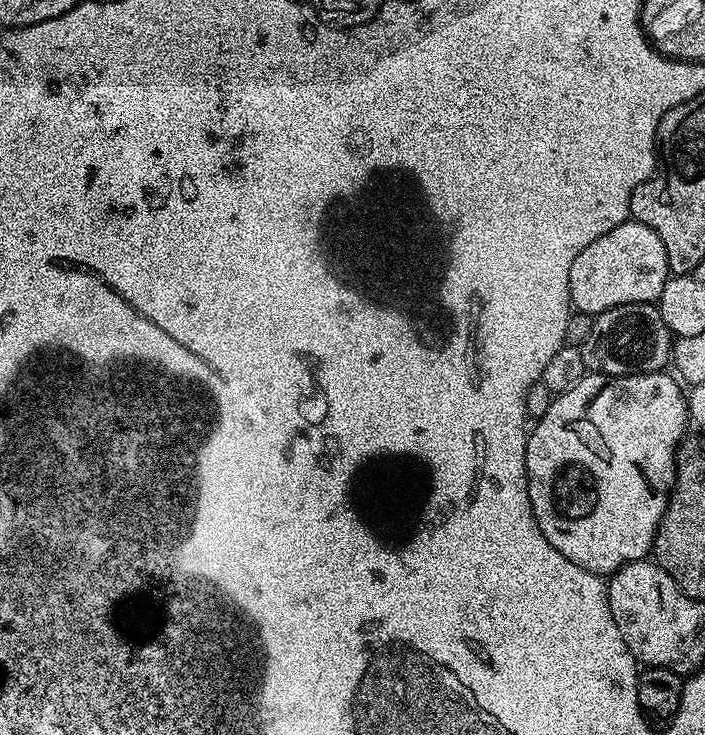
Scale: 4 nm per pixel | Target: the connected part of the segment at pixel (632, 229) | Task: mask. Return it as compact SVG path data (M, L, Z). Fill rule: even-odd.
M631 218L614 226L610 234L594 238L570 266L571 307L577 312L599 314L623 304L642 304L659 301L670 279L666 246L650 226Z

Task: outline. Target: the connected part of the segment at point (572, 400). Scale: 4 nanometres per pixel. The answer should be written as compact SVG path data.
M667 371L639 372L633 376L601 376L585 374L582 382L570 390L559 393L553 399L550 410L535 421L534 427L528 434L526 446L526 470L528 471L528 497L534 518L538 522L538 530L574 566L582 566L582 570L592 572L601 578L611 577L622 566L633 564L636 560L645 559L652 551L652 543L660 525L662 514L668 505L668 495L672 492L672 483L676 480L676 450L681 440L685 439L684 427L689 427L688 402L685 389L678 383L675 375L667 376Z

